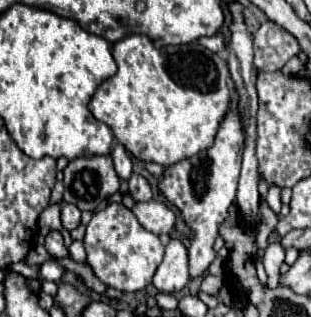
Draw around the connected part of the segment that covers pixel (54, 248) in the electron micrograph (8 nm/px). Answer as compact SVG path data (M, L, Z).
M49 232L45 238L45 248L55 258L69 258L69 248L65 246L61 232Z

